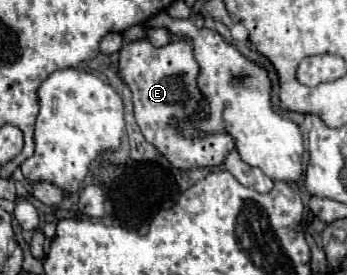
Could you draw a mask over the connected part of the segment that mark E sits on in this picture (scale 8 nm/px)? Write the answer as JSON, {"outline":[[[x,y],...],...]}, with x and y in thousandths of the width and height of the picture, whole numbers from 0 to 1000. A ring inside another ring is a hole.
{"outline":[[[395,142],[378,156],[360,156],[349,171],[349,207],[343,207],[343,280],[354,287],[354,302],[378,324],[383,338],[383,389],[389,389],[389,440],[412,484],[412,498],[447,527],[499,607],[510,615],[568,615],[568,607],[614,607],[614,600],[643,600],[654,556],[677,535],[677,513],[666,491],[602,491],[602,498],[573,498],[573,505],[527,505],[510,469],[481,469],[499,425],[527,425],[539,411],[556,404],[556,389],[573,375],[579,338],[568,324],[568,265],[573,265],[573,236],[556,207],[556,171],[539,149],[499,149],[476,171],[447,171],[435,164],[424,142]]]}

